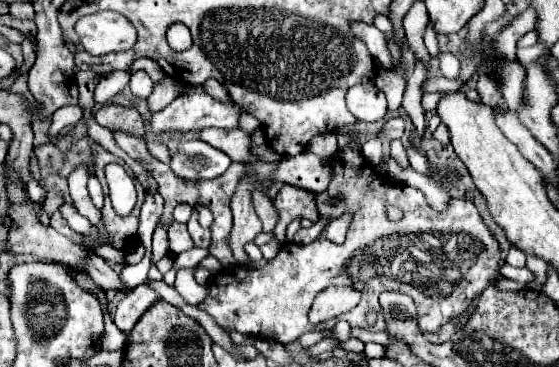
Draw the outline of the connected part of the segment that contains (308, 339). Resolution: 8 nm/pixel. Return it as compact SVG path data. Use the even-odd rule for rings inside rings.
M325 330L325 332L309 332L309 334L303 334L303 336L299 338L299 344L303 344L303 346L313 346L313 344L317 344L317 342L323 340L323 338L335 338L335 336L333 336L331 330Z

